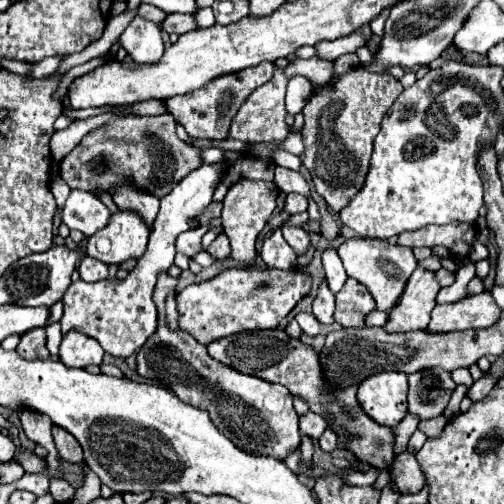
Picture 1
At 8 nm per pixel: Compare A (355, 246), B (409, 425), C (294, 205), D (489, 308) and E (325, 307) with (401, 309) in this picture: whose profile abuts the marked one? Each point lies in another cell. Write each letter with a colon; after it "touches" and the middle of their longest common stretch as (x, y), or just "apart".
A: touches (403, 289)
B: apart
C: apart
D: touches (430, 316)
E: apart

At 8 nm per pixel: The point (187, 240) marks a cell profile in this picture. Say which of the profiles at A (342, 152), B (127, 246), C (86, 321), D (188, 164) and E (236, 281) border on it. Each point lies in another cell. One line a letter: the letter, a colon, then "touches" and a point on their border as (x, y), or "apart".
A: apart
B: apart
C: touches (175, 239)
D: apart
E: apart

